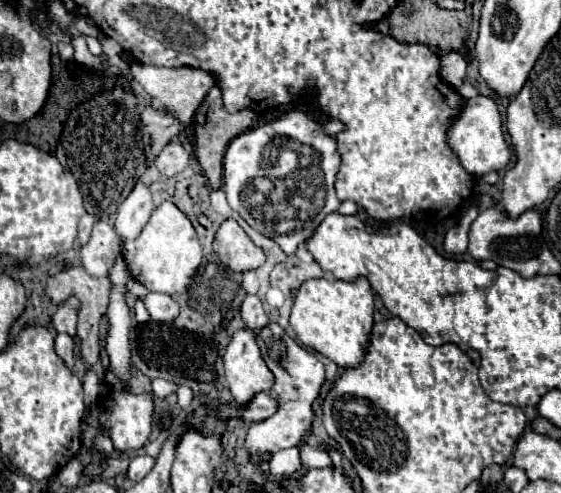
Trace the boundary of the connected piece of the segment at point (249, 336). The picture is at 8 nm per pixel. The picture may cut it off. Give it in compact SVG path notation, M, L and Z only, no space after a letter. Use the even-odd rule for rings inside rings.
M239 329L233 333L223 355L223 363L225 381L229 383L233 401L239 407L245 407L257 393L273 387L273 373L267 369L257 347L255 333L249 329Z

